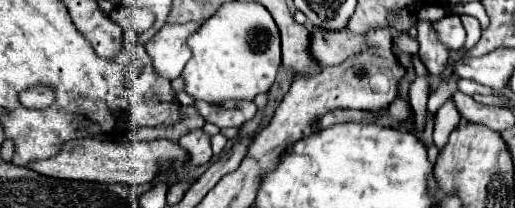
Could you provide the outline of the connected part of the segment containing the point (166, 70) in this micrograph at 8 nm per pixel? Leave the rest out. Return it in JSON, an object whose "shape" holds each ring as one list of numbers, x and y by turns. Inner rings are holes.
{"shape":[[186,23,186,25,164,25,148,43,146,53,152,59,152,65,158,75,166,79,180,77,184,65,192,57,186,39,190,33,194,33,200,27,200,23]]}

